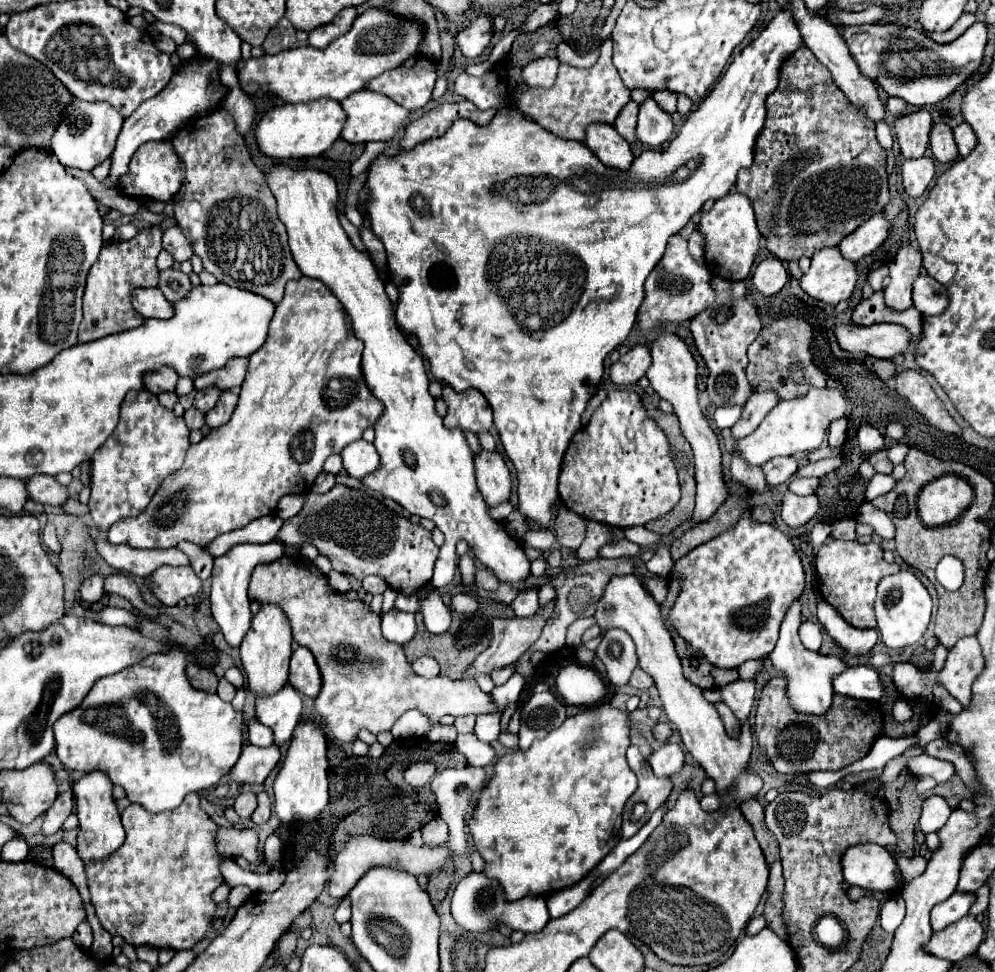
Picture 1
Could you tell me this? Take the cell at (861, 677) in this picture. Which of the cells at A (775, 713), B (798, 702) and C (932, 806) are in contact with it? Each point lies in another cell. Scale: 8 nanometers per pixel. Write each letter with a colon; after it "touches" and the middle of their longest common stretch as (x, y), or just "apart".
A: touches (856, 699)
B: touches (834, 676)
C: apart

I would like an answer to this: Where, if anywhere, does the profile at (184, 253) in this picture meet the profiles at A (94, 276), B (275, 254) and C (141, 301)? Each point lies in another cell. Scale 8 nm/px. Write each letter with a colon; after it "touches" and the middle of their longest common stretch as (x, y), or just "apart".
A: touches (161, 239)
B: touches (186, 237)
C: apart

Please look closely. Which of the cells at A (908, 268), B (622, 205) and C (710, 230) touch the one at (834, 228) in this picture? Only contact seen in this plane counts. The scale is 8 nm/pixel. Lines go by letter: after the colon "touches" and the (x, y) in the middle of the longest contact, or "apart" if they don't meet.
A: apart
B: touches (765, 113)
C: touches (753, 210)

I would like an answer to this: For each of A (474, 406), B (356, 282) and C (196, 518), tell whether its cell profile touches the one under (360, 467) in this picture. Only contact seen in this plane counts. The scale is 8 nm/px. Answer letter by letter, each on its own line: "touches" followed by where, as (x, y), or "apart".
A: apart
B: touches (379, 461)
C: touches (349, 443)

